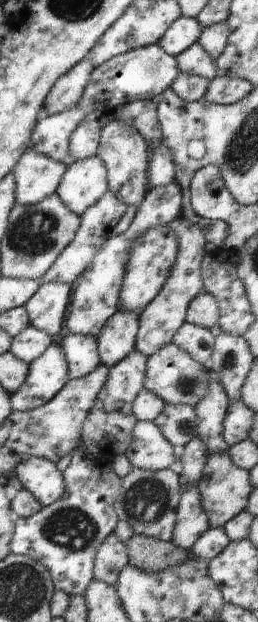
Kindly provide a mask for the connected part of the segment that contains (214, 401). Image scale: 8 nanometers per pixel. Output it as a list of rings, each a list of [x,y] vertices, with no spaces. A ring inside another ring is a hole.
[[[210,370],[209,373],[210,384],[206,396],[202,398],[202,402],[198,402],[195,411],[198,424],[197,437],[200,442],[206,444],[208,456],[212,456],[229,448],[222,436],[222,422],[231,400],[226,396],[217,377]]]

